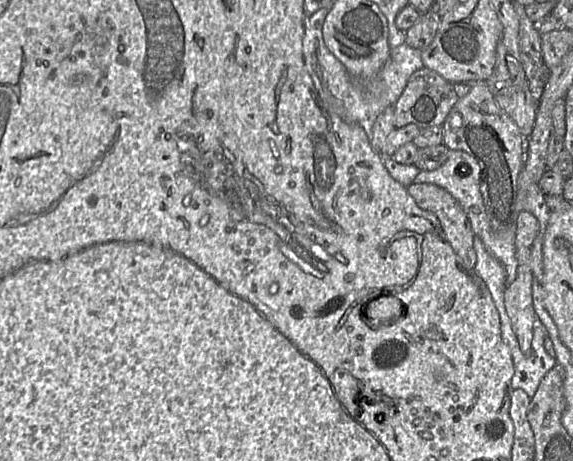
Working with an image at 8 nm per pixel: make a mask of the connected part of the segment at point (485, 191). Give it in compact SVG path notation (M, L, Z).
M478 82L460 98L446 117L443 128L443 144L449 150L461 150L472 156L479 166L479 191L485 213L494 231L505 231L515 226L515 206L518 180L527 150L527 138L521 133L514 120L497 104L486 82Z

